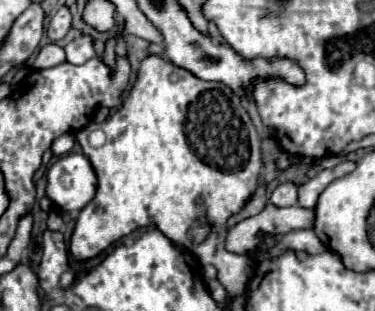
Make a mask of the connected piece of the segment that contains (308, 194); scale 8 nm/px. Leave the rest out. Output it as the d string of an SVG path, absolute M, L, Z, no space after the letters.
M344 161L344 163L338 163L336 167L332 169L322 169L318 171L310 181L302 183L298 187L298 205L302 207L308 207L308 209L314 209L316 207L316 201L320 197L320 193L338 177L344 177L348 175L350 171L356 169L356 163L354 161Z

